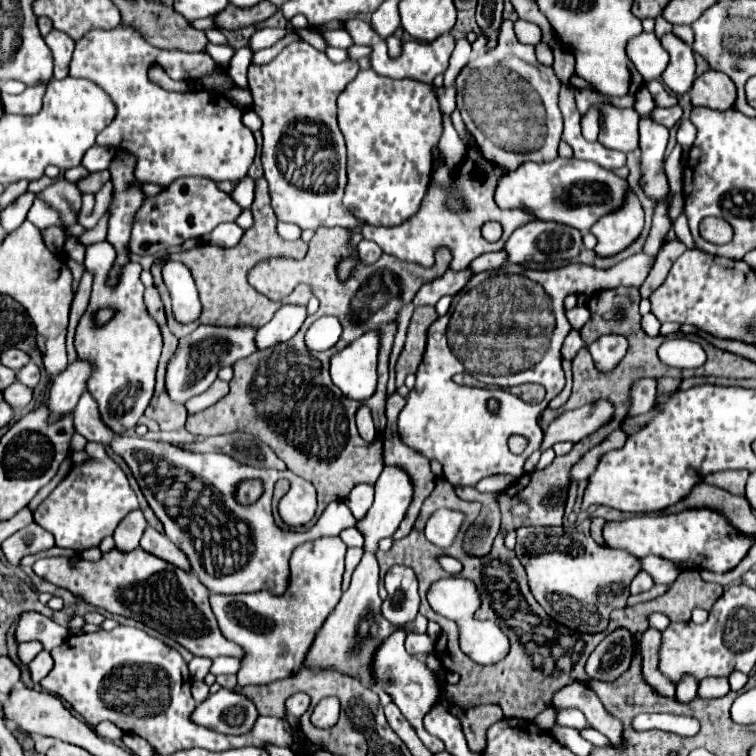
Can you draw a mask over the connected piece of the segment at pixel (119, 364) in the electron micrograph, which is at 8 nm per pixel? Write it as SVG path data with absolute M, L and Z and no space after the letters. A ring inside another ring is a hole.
M96 242L86 248L86 272L94 276L92 294L86 312L82 314L76 336L74 336L74 348L80 360L86 360L92 364L90 380L86 382L88 392L98 402L100 418L102 422L114 432L124 434L126 430L134 428L138 418L144 414L152 392L154 392L154 378L156 378L156 366L162 350L162 336L158 330L158 324L150 318L146 312L146 306L142 302L142 282L140 282L140 264L128 262L122 276L128 274L128 278L120 276L120 284L110 290L106 288L104 280L108 276L108 270L116 258L116 252L112 244L108 242ZM114 306L114 320L108 320L108 324L96 326L94 312L98 308L112 308Z

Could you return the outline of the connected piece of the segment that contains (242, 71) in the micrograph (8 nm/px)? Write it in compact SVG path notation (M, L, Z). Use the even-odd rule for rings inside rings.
M246 48L236 50L234 56L230 58L226 70L228 70L228 76L234 80L236 86L248 88L248 82L246 82L246 70L248 70L248 66L250 66L250 58L252 58L252 52L248 52Z

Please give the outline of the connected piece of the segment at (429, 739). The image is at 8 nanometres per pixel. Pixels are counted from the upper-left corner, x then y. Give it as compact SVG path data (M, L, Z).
M398 630L376 652L376 660L374 660L374 676L376 676L376 682L378 682L376 686L382 686L392 696L394 704L400 708L404 718L416 728L416 734L424 742L424 746L430 752L442 752L444 750L442 740L438 740L436 736L428 734L422 728L422 718L424 718L424 714L432 708L432 704L440 696L440 674L444 674L444 670L438 670L438 672L428 670L422 660L418 660L416 656L406 652L404 638L406 638L406 634Z

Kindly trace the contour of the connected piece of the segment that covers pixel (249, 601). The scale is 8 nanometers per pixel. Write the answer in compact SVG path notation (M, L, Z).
M338 536L330 538L318 538L314 542L304 542L292 552L290 565L289 585L282 596L274 596L270 592L254 592L254 594L236 594L236 596L222 596L222 594L210 594L210 608L218 620L218 628L226 640L238 644L244 650L244 658L240 660L238 670L238 684L270 684L274 680L288 678L296 674L302 668L304 656L316 636L316 632L322 628L328 614L336 608L342 590L342 572L344 572L344 554L346 544Z

